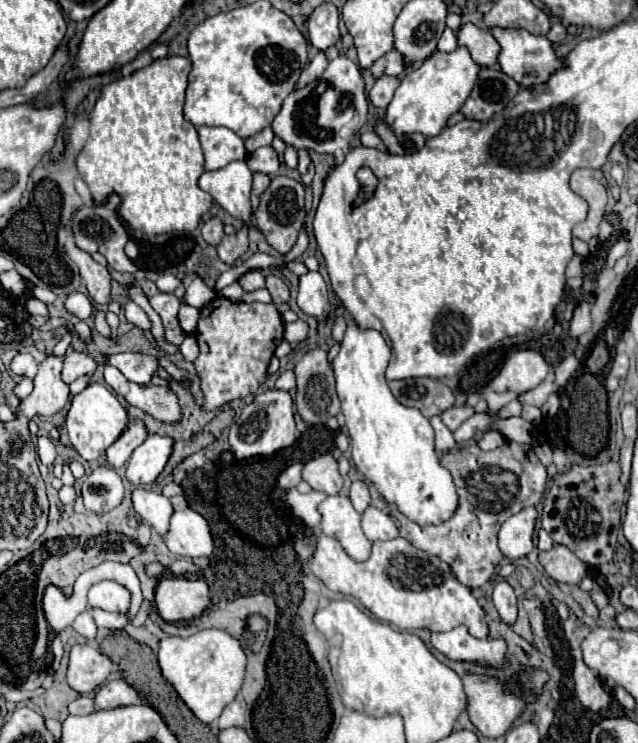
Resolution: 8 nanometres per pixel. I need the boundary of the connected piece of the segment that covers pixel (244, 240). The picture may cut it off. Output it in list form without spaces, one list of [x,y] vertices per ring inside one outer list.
[[[243,225],[242,230],[238,230],[234,236],[224,236],[222,238],[222,242],[216,248],[216,252],[218,252],[218,256],[220,256],[222,262],[234,264],[248,250],[248,232],[249,228]]]

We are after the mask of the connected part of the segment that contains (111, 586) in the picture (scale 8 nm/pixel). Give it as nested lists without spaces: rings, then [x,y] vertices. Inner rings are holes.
[[[102,580],[88,590],[88,606],[126,614],[130,606],[130,592],[114,580]]]

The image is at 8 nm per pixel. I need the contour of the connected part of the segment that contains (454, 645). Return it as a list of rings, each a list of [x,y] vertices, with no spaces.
[[[464,626],[450,632],[432,632],[432,646],[450,660],[478,662],[486,666],[504,666],[506,642],[502,638],[478,640]]]

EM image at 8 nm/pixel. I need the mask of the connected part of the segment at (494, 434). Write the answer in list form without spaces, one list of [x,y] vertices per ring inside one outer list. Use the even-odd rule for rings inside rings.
[[[490,430],[490,432],[486,432],[486,436],[478,442],[478,446],[480,446],[482,450],[494,450],[494,448],[502,446],[504,442],[506,442],[506,438],[504,438],[498,430]]]

